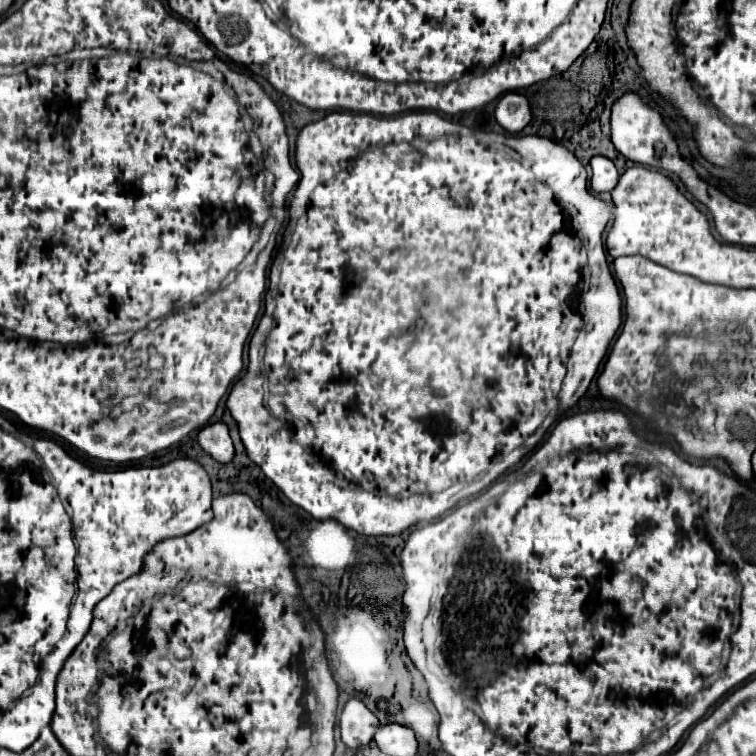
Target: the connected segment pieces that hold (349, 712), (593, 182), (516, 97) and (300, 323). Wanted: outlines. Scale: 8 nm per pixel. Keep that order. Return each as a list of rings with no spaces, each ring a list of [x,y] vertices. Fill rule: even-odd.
[[[354,697],[346,701],[346,705],[338,715],[340,715],[340,737],[344,745],[354,749],[368,745],[376,729],[380,727],[376,715],[360,699]]]
[[[596,155],[590,161],[592,167],[592,179],[590,179],[590,187],[596,193],[604,193],[604,191],[612,191],[618,183],[618,171],[614,167],[614,163],[608,157]]]
[[[506,93],[498,101],[494,115],[502,129],[506,129],[508,133],[520,133],[530,123],[528,99],[520,93]]]
[[[334,111],[320,121],[308,123],[300,131],[296,139],[296,165],[300,169],[300,181],[290,203],[290,221],[294,223],[294,229],[290,245],[284,251],[276,311],[274,315],[264,315],[260,319],[248,349],[248,371],[232,387],[226,405],[238,423],[248,457],[294,505],[302,507],[318,521],[338,519],[346,529],[356,533],[400,535],[416,523],[444,515],[460,499],[484,491],[504,473],[492,471],[494,463],[498,465],[512,457],[512,463],[518,463],[542,441],[526,439],[532,437],[536,429],[536,437],[542,437],[544,429],[586,393],[622,323],[620,293],[608,269],[602,245],[602,231],[612,211],[608,203],[588,193],[586,169],[566,147],[536,135],[516,137],[471,129],[433,111],[402,113],[396,117]],[[346,169],[348,173],[334,185],[336,177]],[[266,379],[268,399],[264,405]],[[450,487],[456,487],[456,491],[446,493]]]

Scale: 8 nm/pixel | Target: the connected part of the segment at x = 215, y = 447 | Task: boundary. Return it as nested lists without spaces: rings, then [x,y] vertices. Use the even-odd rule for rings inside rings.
[[[210,423],[198,433],[200,447],[220,463],[228,463],[234,457],[234,445],[228,435],[226,423]]]

